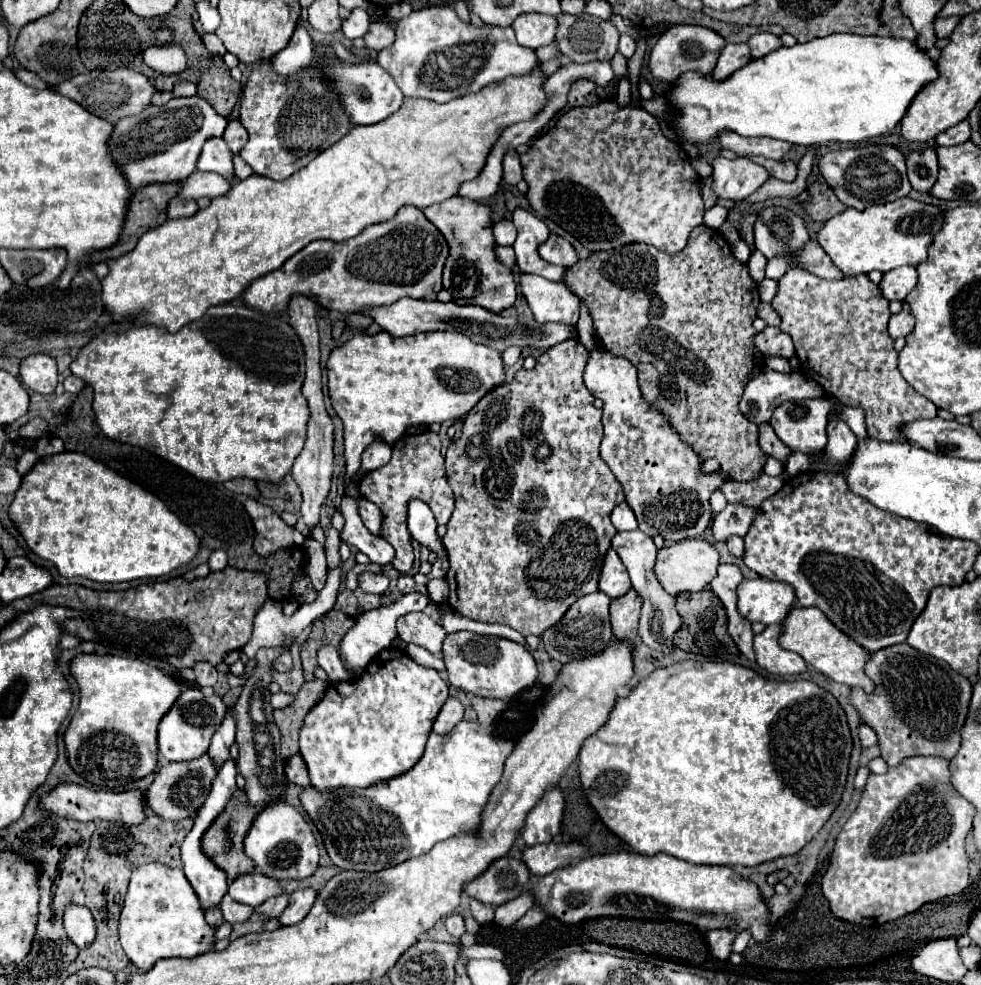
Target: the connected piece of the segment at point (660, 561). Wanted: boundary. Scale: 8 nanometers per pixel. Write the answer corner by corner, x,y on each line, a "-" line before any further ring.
699,537
699,539
687,539
687,541
673,543
669,547
663,547
657,555
655,573
661,585
667,589
667,593
675,597
683,591
701,591
709,587
709,581
713,581
717,567
719,567
719,551
711,541

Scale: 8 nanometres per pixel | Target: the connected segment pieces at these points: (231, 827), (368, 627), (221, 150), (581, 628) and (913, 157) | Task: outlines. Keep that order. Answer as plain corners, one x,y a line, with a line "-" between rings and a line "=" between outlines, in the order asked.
237,789
235,795
231,797
231,801
227,803
225,811
213,821
213,825
207,829
207,833
203,835
203,851
205,855
227,873
229,883
241,875
241,873
251,873
255,871
255,863
243,853
243,837
247,835
247,829
251,827
251,819
255,819
259,815
259,811
263,811
265,805
249,805
249,799
245,795
245,789
=
415,591
415,593
403,595
403,597
397,599
393,605
379,607
379,609
373,609
373,611
363,613
363,615
357,619
355,627
349,629
349,633
343,637
341,647
339,647
341,659
343,659
345,667
349,669
349,673
353,673
355,669
365,669
365,667
369,665
371,659
375,659
383,649
387,649
387,647
391,645
391,639
397,637
395,621
397,621
399,615
407,615
407,613
415,613
415,611
423,611
429,603
431,603
431,597
429,597
429,595
423,595
423,593
=
211,137
211,141
205,141
205,145
201,149
197,169
199,171
213,171
213,173
219,173
227,179
235,179
231,159
233,159
233,153
225,145
223,137
=
601,591
579,597
555,627
543,631
541,641
549,657
553,661
559,661
561,665
567,665
567,661
575,661
575,657
593,657
595,653
601,653
607,645
611,645
613,633
609,623
609,603
611,599
=
933,149
907,155
907,173
913,189
927,193
937,181
937,155

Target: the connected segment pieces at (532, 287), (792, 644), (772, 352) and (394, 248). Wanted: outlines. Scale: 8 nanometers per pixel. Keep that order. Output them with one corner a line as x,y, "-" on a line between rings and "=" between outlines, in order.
521,275
521,291
539,323
577,323
579,297
565,283
555,283
539,275
=
793,607
787,615
787,621
783,621
783,635
779,643
783,649
799,653
807,665
815,667
837,683
843,683
847,687
859,687
865,693
871,693
871,689
875,689
875,683
865,675
865,661
871,655
863,647
855,645
855,641
851,641
845,633
839,633
839,629
835,629
835,625
831,625
831,621
823,617
821,609
=
767,327
763,333
757,333
755,335
755,347
765,357
783,357
787,361
795,357
795,347
793,347
791,335
783,333
777,327
=
405,207
395,219
381,225
367,227
361,235
335,243
313,241
293,257
289,257
279,269
253,281
243,291
243,301
265,313
283,315
291,297
311,297
317,307
325,311
337,311
343,315
359,313
365,307
391,305
399,297
429,299
443,289
441,271
447,259
447,245
443,235
429,223
423,211

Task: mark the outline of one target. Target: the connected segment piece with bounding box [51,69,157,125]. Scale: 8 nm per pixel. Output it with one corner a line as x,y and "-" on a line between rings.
129,69
91,71
85,75
75,75
59,85
53,85
51,89
77,101
89,113
109,121
111,125
115,125
115,121
119,121
119,117
131,117
135,113
143,113
143,109
147,109
147,105
151,105
151,97
157,93
155,85
143,73
135,73

